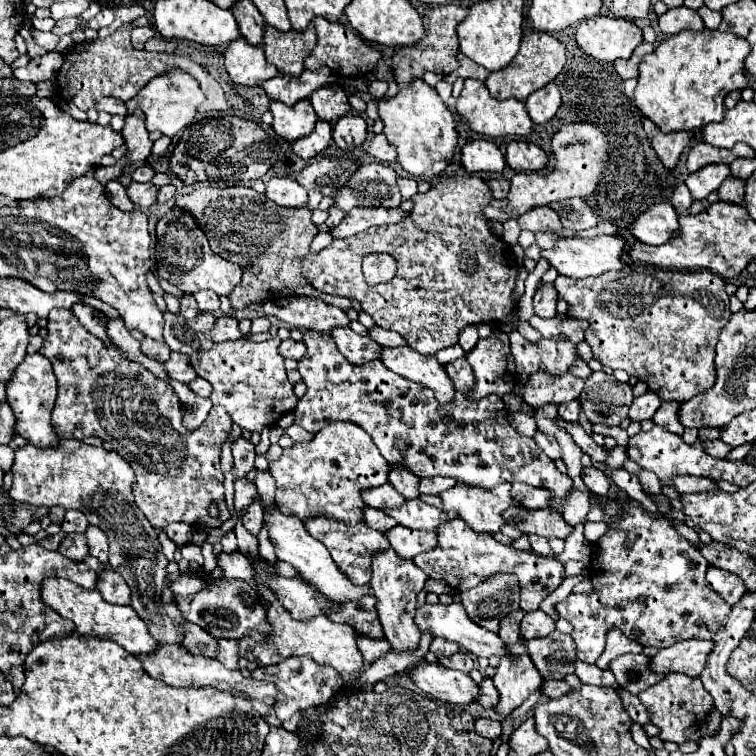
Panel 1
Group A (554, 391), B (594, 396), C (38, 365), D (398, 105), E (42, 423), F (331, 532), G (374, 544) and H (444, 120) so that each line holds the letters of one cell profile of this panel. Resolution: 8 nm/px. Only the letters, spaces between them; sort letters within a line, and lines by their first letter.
A
B
C E
D H
F G

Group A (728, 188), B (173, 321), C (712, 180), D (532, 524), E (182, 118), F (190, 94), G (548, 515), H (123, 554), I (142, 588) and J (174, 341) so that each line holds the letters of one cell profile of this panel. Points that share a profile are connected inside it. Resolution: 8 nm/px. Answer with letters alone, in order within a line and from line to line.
A
B J
C
D G
E F
H I

